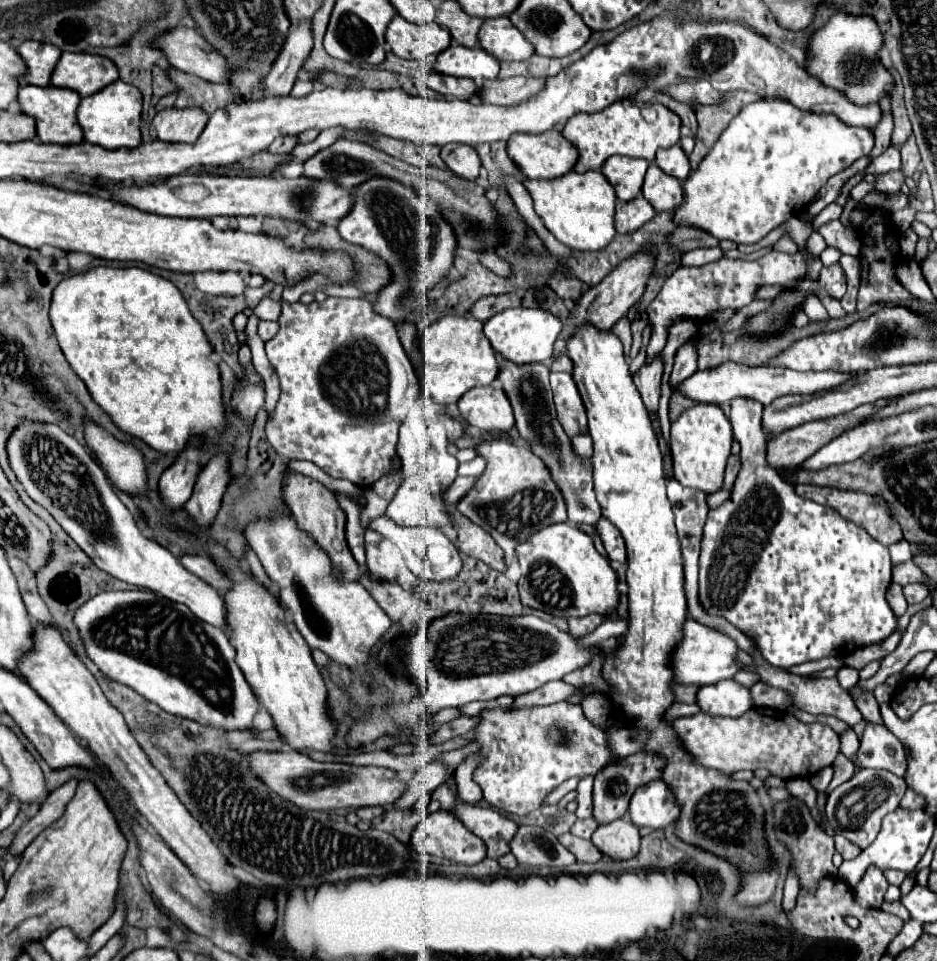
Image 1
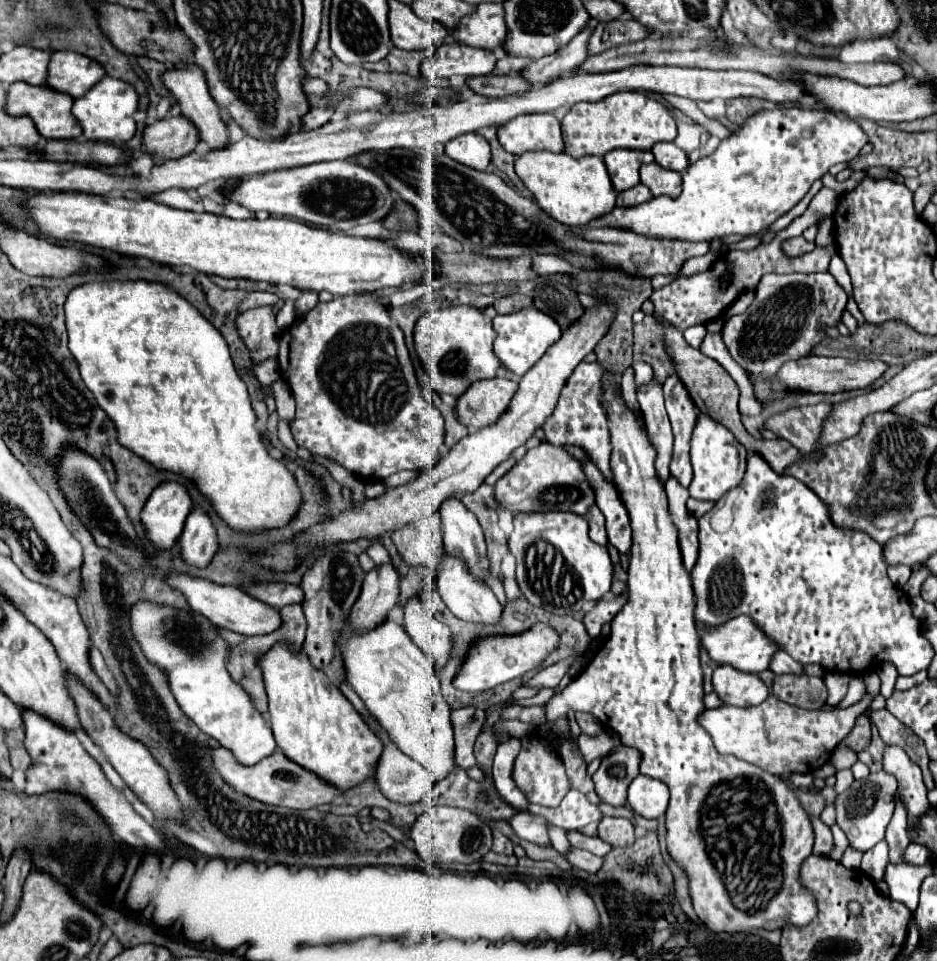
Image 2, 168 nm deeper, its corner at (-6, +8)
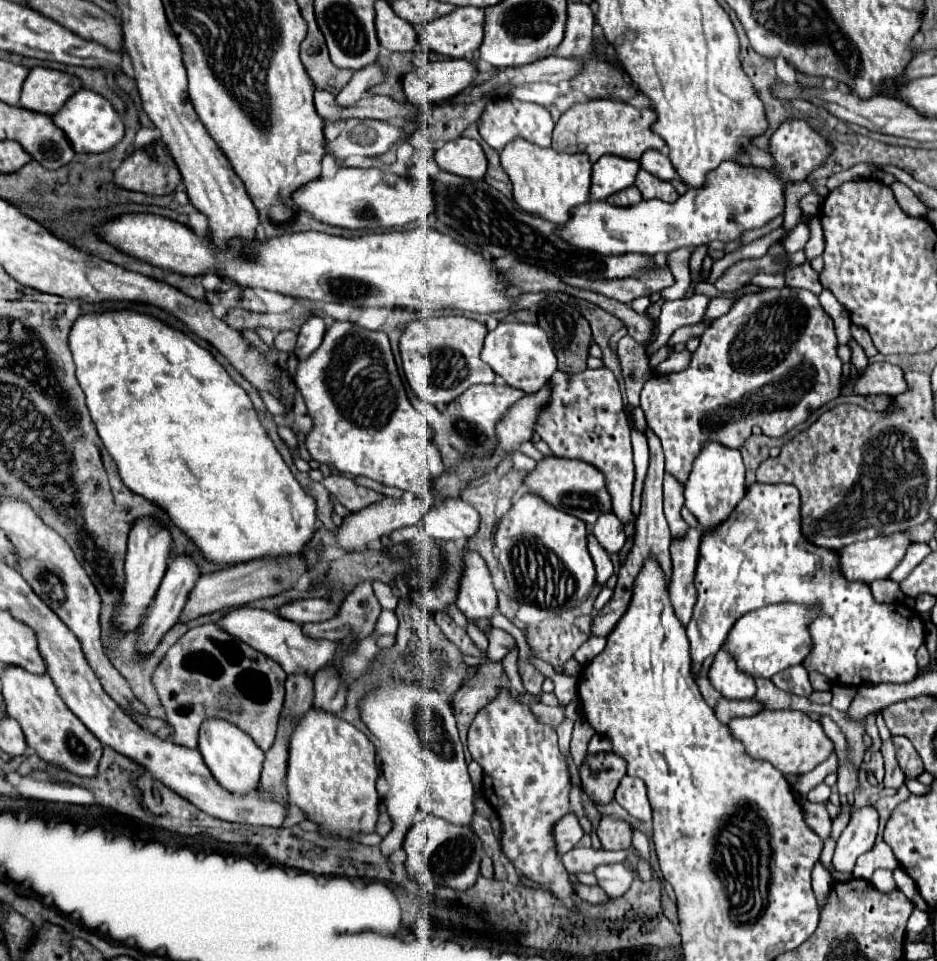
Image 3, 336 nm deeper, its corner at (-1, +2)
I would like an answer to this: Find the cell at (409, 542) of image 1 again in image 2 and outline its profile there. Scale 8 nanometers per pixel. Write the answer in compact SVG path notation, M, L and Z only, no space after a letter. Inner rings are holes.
M443 553L439 559L439 565L435 567L435 573L437 573L439 595L441 595L443 603L451 609L453 615L457 615L459 619L477 621L477 623L499 621L501 603L497 601L497 597L493 595L493 591L487 585L479 585L479 581L475 581L475 577L471 577L471 573L467 573L467 569L463 569L461 561L451 561L451 557L447 557L447 553Z

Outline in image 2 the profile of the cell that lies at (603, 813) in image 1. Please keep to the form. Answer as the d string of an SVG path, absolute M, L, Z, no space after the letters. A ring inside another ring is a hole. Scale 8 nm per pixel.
M615 747L607 757L603 757L593 775L599 799L613 807L623 807L627 803L627 787L639 775L639 765L641 753L631 747Z

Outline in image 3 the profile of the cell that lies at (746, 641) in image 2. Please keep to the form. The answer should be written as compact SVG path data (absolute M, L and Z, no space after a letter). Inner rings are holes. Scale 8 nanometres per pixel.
M778 603L778 605L766 605L762 609L754 609L746 615L742 615L732 631L728 633L724 649L730 651L738 663L738 667L752 677L764 677L770 679L774 673L802 665L806 655L812 651L812 639L810 639L810 621L814 621L820 615L818 607L806 607L798 603Z

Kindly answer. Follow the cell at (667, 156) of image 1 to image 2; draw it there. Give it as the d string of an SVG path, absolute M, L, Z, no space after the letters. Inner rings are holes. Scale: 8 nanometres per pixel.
M655 143L651 151L655 155L655 161L665 169L673 169L673 171L683 173L689 165L687 153L683 149L679 149L675 143Z

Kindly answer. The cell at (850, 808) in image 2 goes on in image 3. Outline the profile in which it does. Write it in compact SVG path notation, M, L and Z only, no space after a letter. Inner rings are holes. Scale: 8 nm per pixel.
M864 807L852 813L848 827L842 831L832 865L840 873L850 873L856 859L874 847L878 833L878 813L874 807Z

